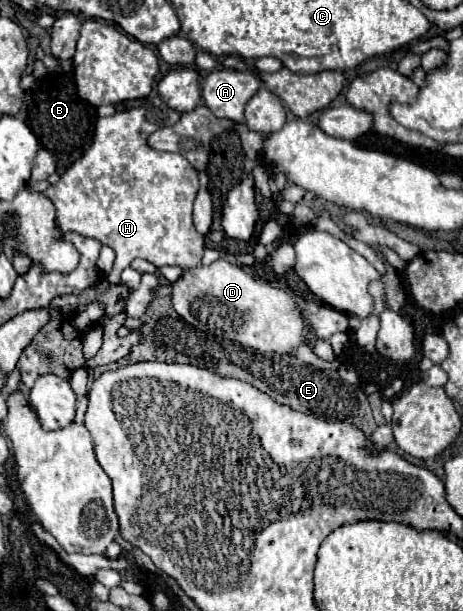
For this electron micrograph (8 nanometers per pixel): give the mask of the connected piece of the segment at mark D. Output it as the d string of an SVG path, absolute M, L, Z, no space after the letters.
M227 261L185 271L181 279L171 283L171 305L195 329L263 353L291 353L303 341L309 341L303 337L301 313L285 291L255 281L241 267Z

